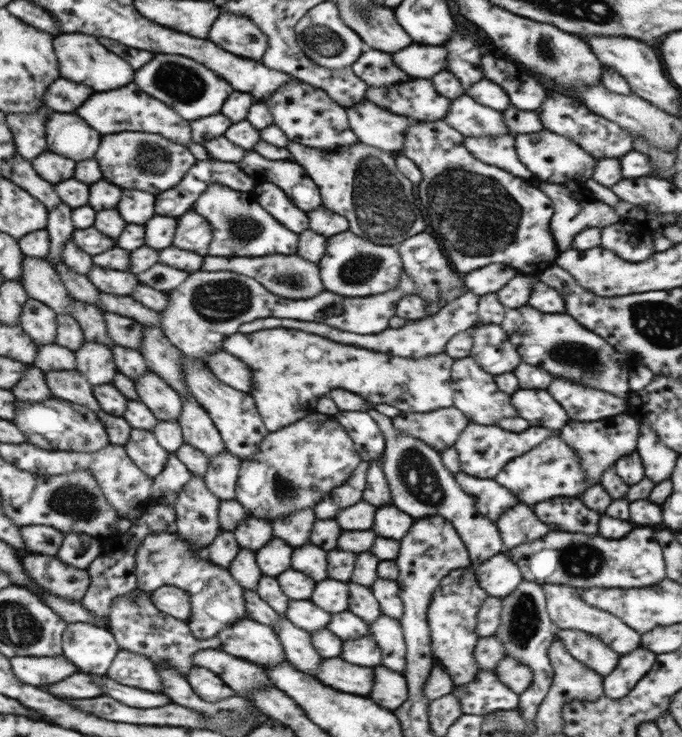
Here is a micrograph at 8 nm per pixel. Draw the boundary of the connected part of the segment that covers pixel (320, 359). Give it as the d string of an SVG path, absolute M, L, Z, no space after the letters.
M239 330L225 338L223 350L239 358L252 371L253 389L251 395L269 432L283 429L309 414L316 413L319 398L328 395L335 388L342 388L359 394L374 405L389 404L401 412L427 413L436 409L452 407L454 389L452 386L451 366L455 361L445 352L424 358L404 358L376 354L372 350L338 344L316 334L306 334L300 330L262 330L258 334L244 334Z

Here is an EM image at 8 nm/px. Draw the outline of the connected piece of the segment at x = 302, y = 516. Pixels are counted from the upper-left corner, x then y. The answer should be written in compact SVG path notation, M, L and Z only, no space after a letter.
M312 509L298 510L294 514L276 518L271 522L274 537L284 540L293 549L310 544L310 532L317 517Z

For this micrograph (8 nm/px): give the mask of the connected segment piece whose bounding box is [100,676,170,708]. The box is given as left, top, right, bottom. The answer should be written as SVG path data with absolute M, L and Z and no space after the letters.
M106 676L100 678L102 680L102 688L104 694L126 704L132 708L158 708L158 706L166 706L170 702L169 696L164 693L146 692L146 690L138 690L138 688L130 688L130 686L122 686Z

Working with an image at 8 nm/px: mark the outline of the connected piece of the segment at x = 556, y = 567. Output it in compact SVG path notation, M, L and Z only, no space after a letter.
M653 527L634 528L626 538L606 540L602 536L548 532L544 538L524 542L504 550L521 570L523 580L538 584L559 584L574 588L642 588L652 587L666 578L665 556L656 541Z

